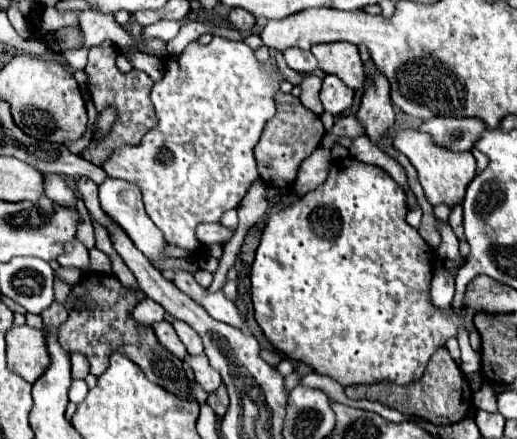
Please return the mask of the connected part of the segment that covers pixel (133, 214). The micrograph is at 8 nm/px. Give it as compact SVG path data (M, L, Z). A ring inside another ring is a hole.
M106 177L104 183L100 183L100 205L102 209L112 217L112 221L116 221L116 225L120 225L126 235L134 241L134 245L150 259L150 261L158 261L158 259L164 259L164 253L162 249L166 247L166 241L164 241L164 235L160 233L160 229L156 229L156 225L148 219L146 211L144 211L144 205L142 205L142 199L140 199L140 189L132 183L126 183L122 179L112 179L112 177Z

